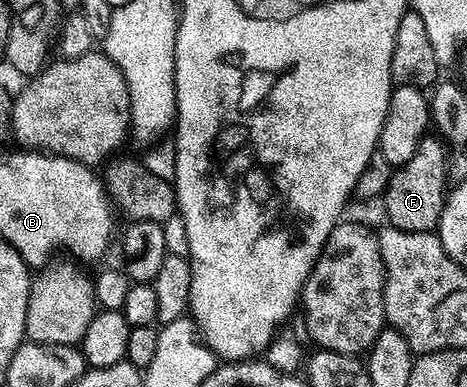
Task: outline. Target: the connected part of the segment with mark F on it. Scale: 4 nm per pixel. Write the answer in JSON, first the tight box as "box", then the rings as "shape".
{"box":[382,135,449,232],"shape":[[[425,135],[424,139],[418,142],[418,150],[414,150],[414,158],[399,165],[386,186],[382,205],[384,204],[384,212],[388,215],[387,223],[393,228],[407,232],[432,232],[440,223],[449,184],[446,145],[443,139],[435,135]]]}

